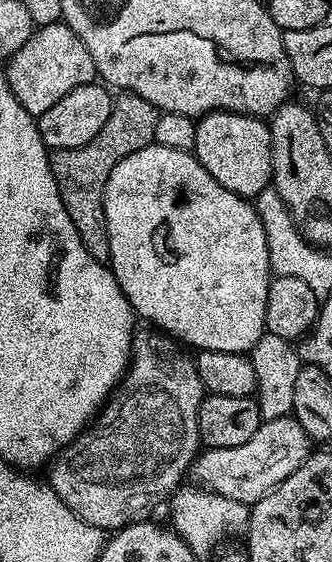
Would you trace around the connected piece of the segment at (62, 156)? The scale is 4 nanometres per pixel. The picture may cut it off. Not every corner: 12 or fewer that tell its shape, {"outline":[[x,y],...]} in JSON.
{"outline":[[116,95],[93,142],[50,153],[81,242],[111,259],[103,205],[121,158],[155,143],[159,109]]}

